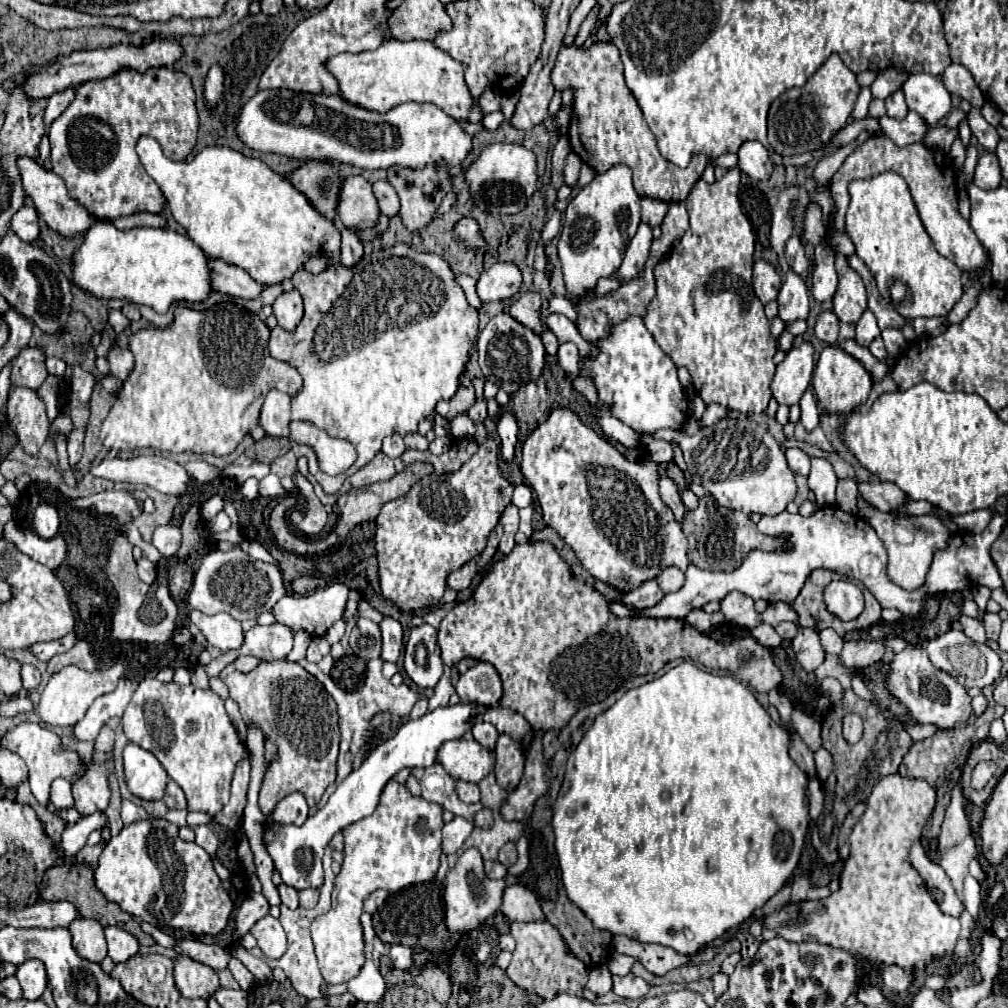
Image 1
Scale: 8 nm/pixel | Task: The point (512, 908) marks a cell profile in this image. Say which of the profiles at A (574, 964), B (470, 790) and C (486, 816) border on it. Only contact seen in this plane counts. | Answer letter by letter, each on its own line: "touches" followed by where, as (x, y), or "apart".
A: touches (527, 921)
B: apart
C: apart

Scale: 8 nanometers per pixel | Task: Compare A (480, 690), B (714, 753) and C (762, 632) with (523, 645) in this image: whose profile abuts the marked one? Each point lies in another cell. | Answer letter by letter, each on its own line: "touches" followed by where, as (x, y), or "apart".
A: touches (498, 674)
B: touches (719, 672)
C: touches (759, 642)

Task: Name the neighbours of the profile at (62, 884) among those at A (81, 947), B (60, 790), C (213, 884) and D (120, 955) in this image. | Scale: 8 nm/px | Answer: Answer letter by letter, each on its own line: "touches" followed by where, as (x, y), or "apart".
A: touches (92, 918)
B: apart
C: touches (110, 901)
D: touches (125, 930)

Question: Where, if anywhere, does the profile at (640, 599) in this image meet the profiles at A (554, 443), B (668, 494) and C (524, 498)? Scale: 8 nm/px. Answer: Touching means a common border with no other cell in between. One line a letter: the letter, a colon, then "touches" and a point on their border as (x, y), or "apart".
A: touches (638, 585)
B: apart
C: apart

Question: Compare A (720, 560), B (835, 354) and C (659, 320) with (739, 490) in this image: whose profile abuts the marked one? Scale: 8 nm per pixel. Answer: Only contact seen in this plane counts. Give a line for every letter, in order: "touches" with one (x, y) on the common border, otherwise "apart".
A: touches (726, 506)
B: apart
C: touches (747, 416)

